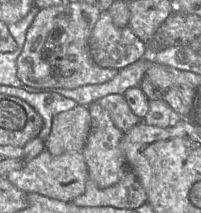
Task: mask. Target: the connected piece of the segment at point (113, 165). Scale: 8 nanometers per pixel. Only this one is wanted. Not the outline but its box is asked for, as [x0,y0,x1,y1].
[82,103,126,188]

